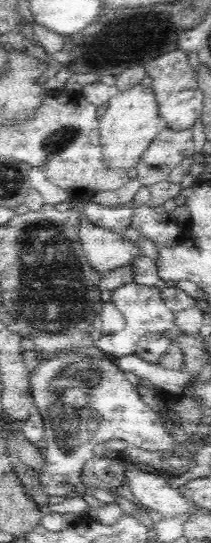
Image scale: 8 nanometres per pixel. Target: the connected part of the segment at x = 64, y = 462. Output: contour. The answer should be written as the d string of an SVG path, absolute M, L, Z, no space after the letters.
M79 352L61 353L34 367L29 379L33 403L38 403L45 424L38 482L41 491L49 497L66 496L69 491L78 489L77 483L85 463L93 456L92 450L109 439L119 439L145 451L180 448L176 447L160 416L141 398L137 386L107 358L91 358Z

